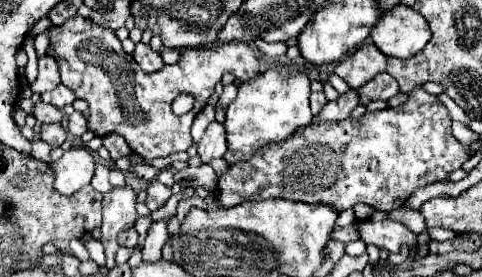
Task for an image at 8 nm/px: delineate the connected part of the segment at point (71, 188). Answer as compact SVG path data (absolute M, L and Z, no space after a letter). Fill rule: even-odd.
M71 148L51 168L55 172L55 190L71 196L91 182L95 158L87 148Z

